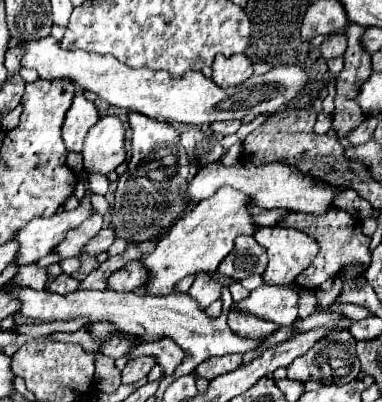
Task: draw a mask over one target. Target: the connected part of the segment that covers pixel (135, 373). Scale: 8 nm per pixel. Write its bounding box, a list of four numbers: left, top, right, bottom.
[121,356,157,382]

